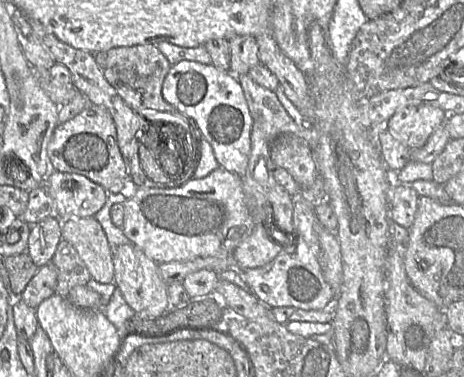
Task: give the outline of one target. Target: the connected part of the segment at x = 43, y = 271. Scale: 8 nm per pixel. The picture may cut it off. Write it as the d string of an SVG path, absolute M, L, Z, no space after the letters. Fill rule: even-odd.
M52 263L40 267L19 298L29 307L37 308L42 301L55 294L57 269Z

